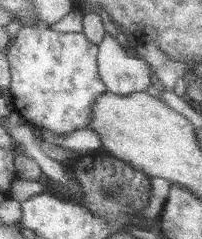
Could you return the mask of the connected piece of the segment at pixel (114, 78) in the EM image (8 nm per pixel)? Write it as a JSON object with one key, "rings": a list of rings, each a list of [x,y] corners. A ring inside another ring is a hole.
{"rings":[[[104,31],[97,46],[96,69],[106,90],[115,95],[145,91],[151,84],[151,67],[137,56],[129,56],[115,37]]]}

